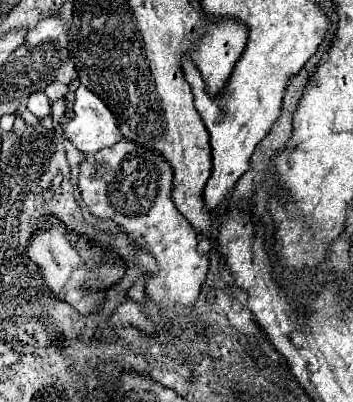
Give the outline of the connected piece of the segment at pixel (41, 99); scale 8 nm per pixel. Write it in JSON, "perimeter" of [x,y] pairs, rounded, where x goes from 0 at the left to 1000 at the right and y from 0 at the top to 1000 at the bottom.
{"perimeter":[[[122,226],[82,236],[82,246],[76,246],[76,271],[82,271],[93,286],[105,286],[110,296],[133,291],[133,286],[144,281],[144,261],[139,261],[133,236],[127,236]]]}

